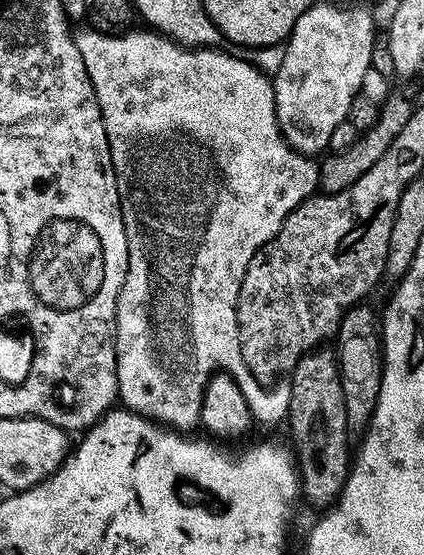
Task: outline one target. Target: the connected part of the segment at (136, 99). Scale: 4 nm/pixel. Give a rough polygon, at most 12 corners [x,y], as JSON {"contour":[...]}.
{"contour":[[75,40],[117,176],[120,404],[197,429],[251,259],[319,189],[252,60]]}

